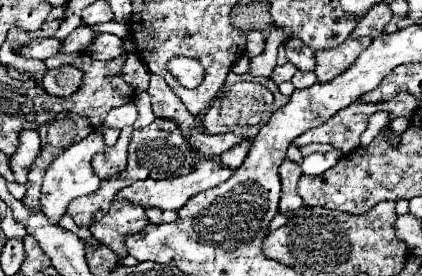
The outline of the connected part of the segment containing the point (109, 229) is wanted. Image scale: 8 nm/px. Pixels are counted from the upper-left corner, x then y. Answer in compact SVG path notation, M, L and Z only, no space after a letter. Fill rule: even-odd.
M115 200L111 210L101 220L91 224L89 230L107 248L111 248L119 258L123 258L123 256L127 256L123 236L129 232L139 232L147 224L149 224L149 220L147 220L143 208L139 208L137 204L123 204L123 200Z

